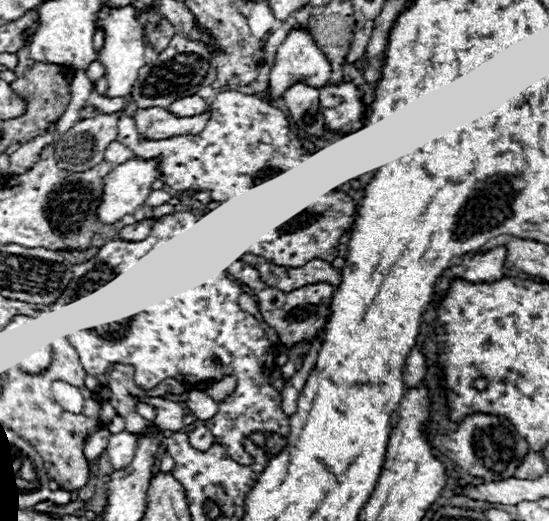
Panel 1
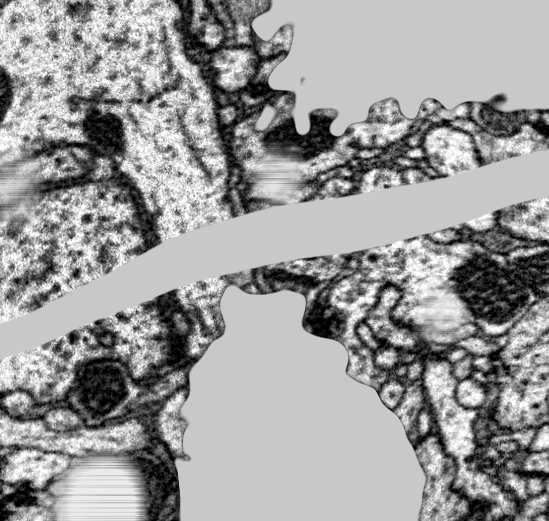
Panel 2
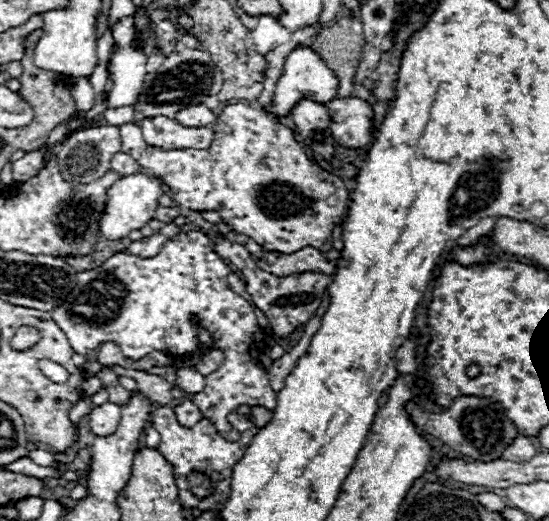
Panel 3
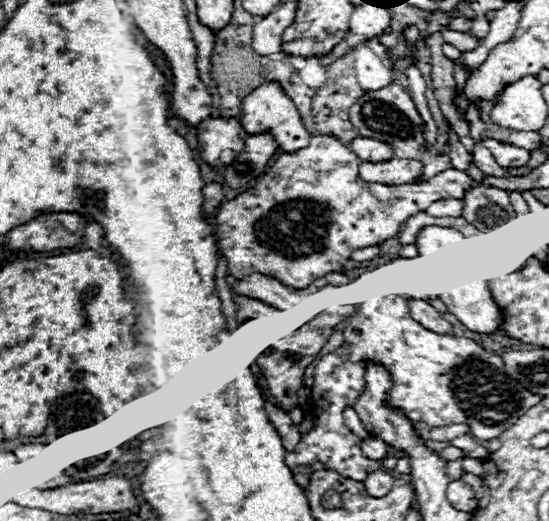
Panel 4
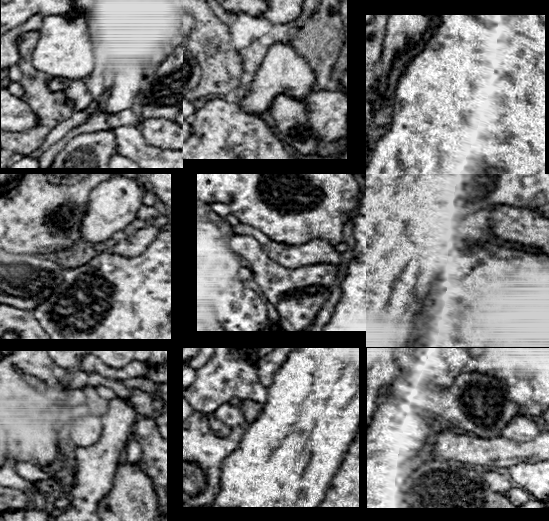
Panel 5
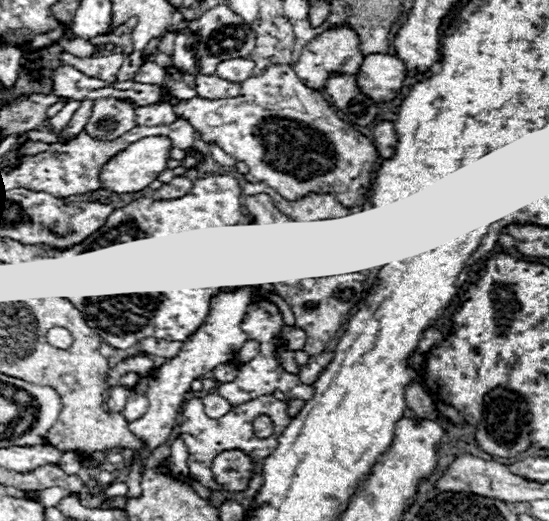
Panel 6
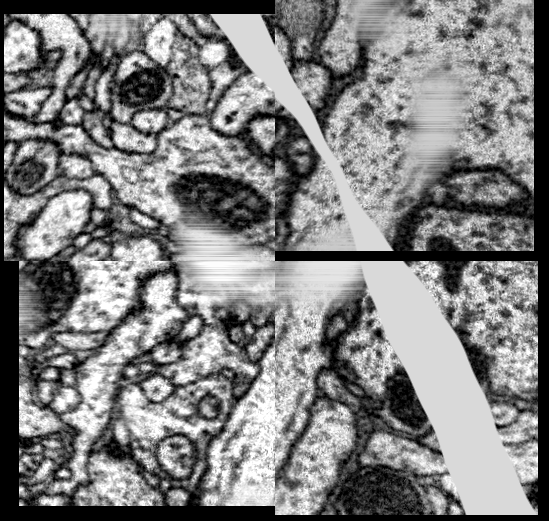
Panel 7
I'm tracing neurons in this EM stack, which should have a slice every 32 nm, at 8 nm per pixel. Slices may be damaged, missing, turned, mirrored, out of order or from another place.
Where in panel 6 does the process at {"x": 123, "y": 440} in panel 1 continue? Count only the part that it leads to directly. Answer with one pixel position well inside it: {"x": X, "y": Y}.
{"x": 137, "y": 406}

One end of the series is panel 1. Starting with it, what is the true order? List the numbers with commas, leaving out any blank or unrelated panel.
1, 3, 5, 2, 4, 7, 6

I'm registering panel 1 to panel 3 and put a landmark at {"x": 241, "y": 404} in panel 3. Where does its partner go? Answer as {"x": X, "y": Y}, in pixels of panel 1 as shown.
{"x": 254, "y": 428}

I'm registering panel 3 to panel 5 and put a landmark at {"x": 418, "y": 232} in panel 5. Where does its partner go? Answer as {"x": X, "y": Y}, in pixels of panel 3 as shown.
{"x": 419, "y": 224}

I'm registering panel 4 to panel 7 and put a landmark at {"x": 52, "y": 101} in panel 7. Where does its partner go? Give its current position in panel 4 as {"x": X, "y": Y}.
{"x": 484, "y": 153}

